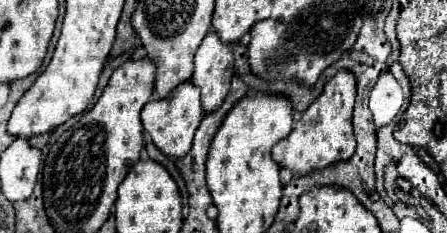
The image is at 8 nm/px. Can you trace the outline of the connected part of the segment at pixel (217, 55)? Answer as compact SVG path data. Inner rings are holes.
M208 32L202 40L196 60L196 68L192 74L192 82L202 92L202 108L204 112L212 112L218 108L230 90L230 78L234 74L234 54L230 44L224 44L216 32Z

